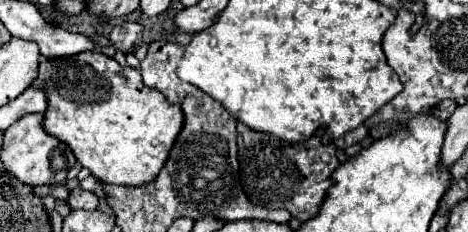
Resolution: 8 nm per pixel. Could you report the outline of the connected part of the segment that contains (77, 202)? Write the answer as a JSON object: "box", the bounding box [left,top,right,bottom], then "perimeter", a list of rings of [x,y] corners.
{"box":[67,187,99,209],"perimeter":[[[77,187],[71,191],[67,203],[71,209],[97,209],[99,197],[93,191],[83,191],[81,187]]]}

